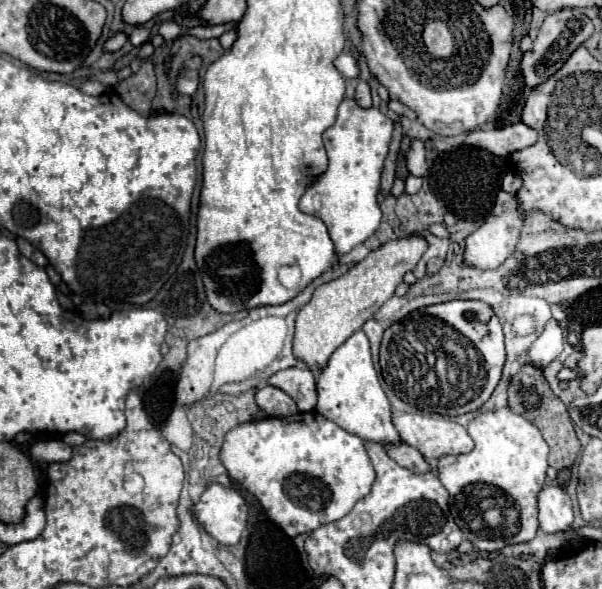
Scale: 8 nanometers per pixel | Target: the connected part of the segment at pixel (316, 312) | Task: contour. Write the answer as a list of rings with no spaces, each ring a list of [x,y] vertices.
[[[415,234],[389,240],[377,250],[371,250],[365,260],[353,264],[343,276],[331,280],[331,284],[321,284],[319,288],[315,288],[309,304],[305,304],[297,314],[293,342],[295,356],[309,364],[311,370],[317,370],[319,364],[325,364],[329,356],[353,332],[357,332],[381,304],[385,304],[393,296],[395,288],[403,282],[403,274],[413,272],[427,246],[427,240]]]

